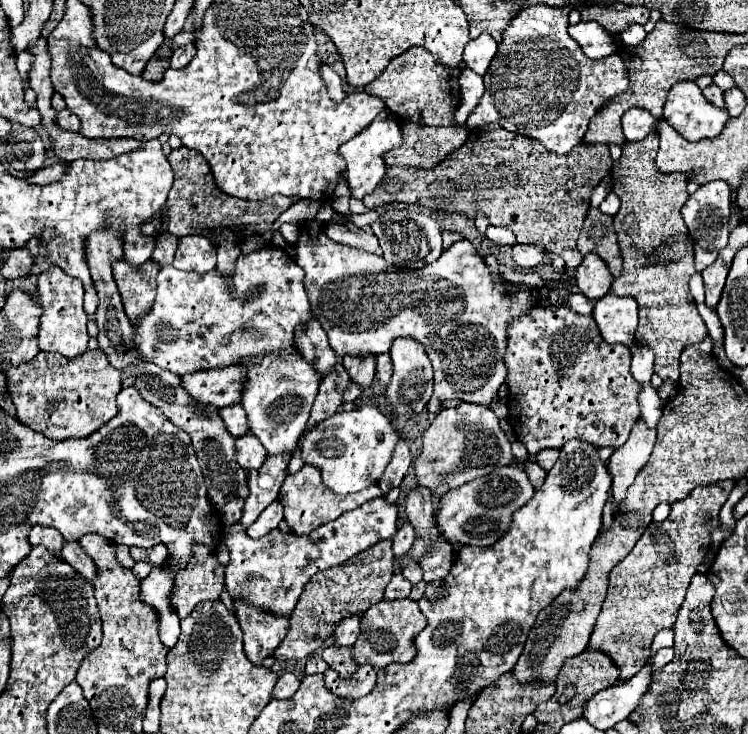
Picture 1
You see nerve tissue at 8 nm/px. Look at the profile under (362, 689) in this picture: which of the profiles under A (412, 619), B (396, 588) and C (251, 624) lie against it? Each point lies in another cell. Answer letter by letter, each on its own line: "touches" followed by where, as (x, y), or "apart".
A: touches (369, 664)
B: apart
C: apart

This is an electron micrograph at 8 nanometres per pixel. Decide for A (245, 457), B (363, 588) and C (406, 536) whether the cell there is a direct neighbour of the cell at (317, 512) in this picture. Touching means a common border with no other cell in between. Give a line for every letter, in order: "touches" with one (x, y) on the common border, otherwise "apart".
A: apart
B: apart
C: apart

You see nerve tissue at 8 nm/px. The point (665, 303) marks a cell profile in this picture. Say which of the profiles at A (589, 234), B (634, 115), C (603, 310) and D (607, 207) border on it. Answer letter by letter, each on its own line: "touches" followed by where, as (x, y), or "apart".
A: touches (618, 246)
B: touches (639, 140)
C: touches (637, 310)
D: touches (619, 201)

